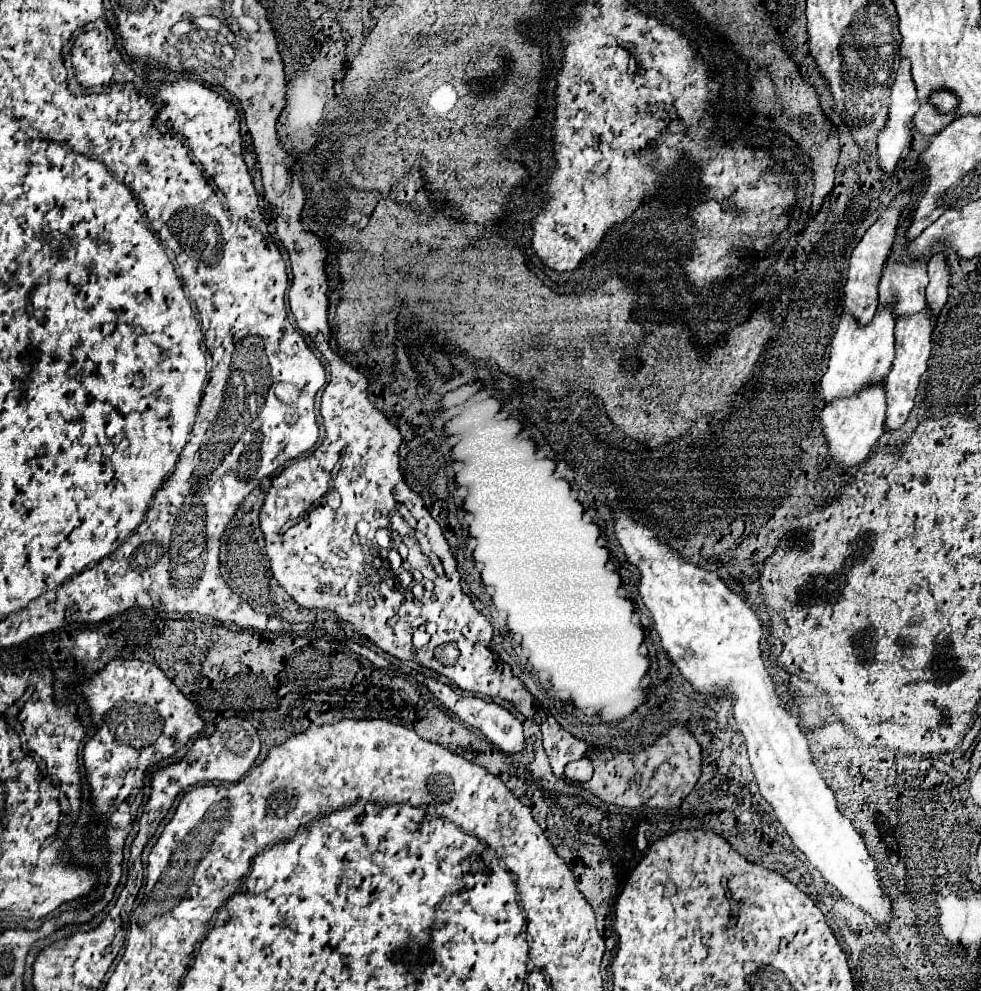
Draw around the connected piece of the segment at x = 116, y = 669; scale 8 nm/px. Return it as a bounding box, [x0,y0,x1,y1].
[65,659,205,925]

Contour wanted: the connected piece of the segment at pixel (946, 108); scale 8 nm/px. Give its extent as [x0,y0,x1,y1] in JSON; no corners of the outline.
[929,91,959,113]

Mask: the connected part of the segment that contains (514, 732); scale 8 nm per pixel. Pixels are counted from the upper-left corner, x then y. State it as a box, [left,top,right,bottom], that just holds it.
[439,685,523,753]

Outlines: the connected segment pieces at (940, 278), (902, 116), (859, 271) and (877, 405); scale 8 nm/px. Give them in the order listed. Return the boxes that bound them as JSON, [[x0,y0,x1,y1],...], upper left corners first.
[[927,253,949,315],[879,59,919,173],[845,191,911,325],[821,381,887,467]]

